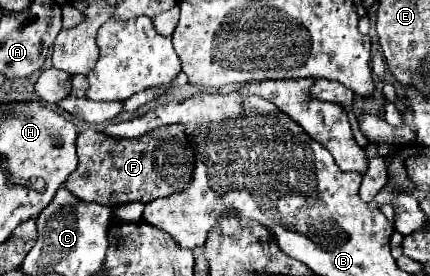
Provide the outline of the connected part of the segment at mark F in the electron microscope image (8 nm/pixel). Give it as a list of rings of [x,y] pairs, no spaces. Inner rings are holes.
[[[179,123],[153,129],[137,139],[117,139],[117,141],[113,137],[107,137],[101,131],[87,129],[87,131],[79,133],[77,155],[79,155],[79,167],[73,171],[71,179],[67,179],[65,187],[83,201],[95,201],[95,203],[103,203],[109,207],[117,207],[117,205],[131,203],[131,201],[149,203],[153,199],[173,195],[179,189],[185,191],[189,187],[189,183],[193,179],[193,171],[195,171],[195,149],[191,147],[189,137],[187,137],[185,129],[179,127]]]

